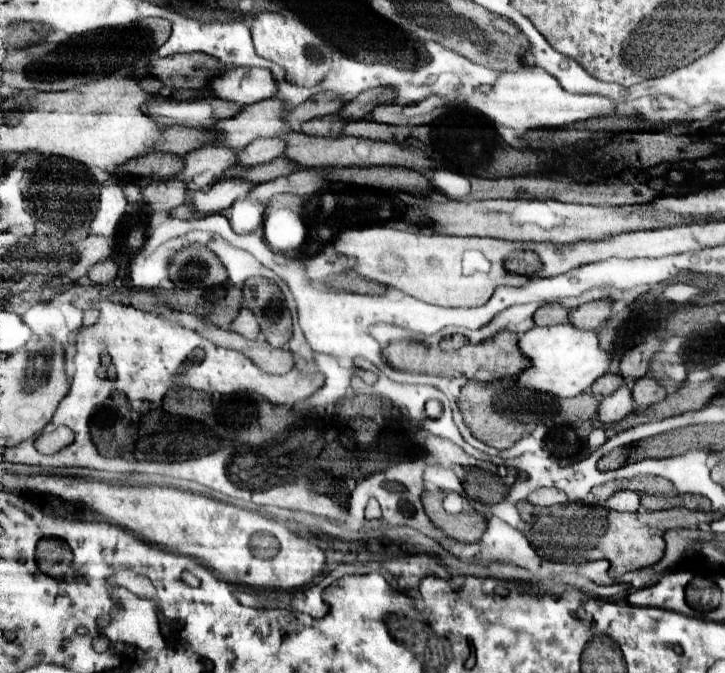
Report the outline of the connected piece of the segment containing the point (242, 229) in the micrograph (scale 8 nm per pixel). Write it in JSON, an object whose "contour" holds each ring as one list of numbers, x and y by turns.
{"contour":[[244,198,244,200,236,200,222,214,228,218,228,222,236,234,248,234,262,226,264,210,266,210,266,204]]}

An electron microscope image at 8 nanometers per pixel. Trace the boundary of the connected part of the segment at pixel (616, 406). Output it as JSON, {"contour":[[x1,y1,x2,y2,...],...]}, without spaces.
{"contour":[[620,386,616,392,612,392,610,396,606,396,606,398,600,402,598,416,600,416,600,422,610,424,610,422,618,422,618,420,622,420,624,416,628,416,634,408,636,408,636,406,634,406,630,388,628,388,628,386]]}

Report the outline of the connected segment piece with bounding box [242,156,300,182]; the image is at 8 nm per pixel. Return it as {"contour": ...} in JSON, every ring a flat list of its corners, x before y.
{"contour":[[282,156,278,160,254,166,250,170,246,170,242,176,248,178,248,180,252,180,252,182,270,182,270,180,276,180,280,176,288,176,290,172,294,172,298,168,300,168,298,164,294,164,292,160,288,160,288,158]]}

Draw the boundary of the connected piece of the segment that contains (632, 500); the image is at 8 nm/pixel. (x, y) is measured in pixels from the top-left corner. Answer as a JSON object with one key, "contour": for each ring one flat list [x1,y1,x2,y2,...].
{"contour":[[620,490,610,496,606,508,616,512,636,512,640,508,640,494,632,490]]}

